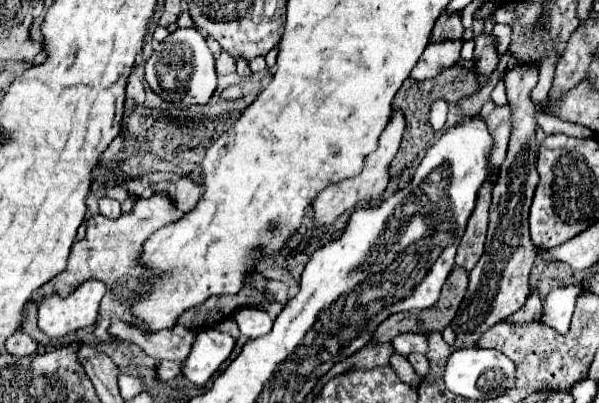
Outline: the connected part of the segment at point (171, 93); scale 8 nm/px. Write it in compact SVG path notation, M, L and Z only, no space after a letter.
M177 28L171 32L161 52L153 52L145 62L145 80L147 84L165 100L181 104L207 104L217 88L215 60L211 50L205 44L205 38L197 28Z

